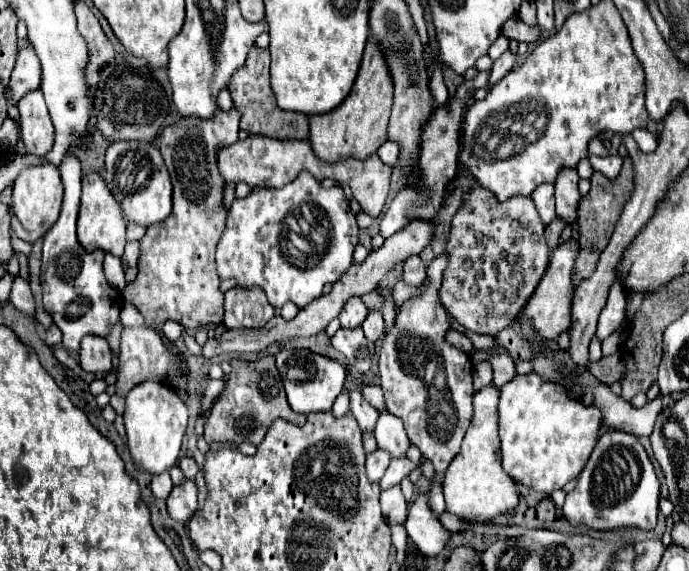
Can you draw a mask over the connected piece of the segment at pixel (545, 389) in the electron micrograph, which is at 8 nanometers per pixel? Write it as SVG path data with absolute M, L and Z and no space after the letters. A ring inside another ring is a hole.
M518 375L502 387L500 439L502 467L520 485L550 495L576 479L598 443L602 413L564 397L558 383L546 383L538 375Z

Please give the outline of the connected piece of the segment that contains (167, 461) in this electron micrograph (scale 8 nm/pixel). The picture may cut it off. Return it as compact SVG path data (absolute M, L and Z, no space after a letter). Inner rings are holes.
M146 381L138 383L126 395L124 427L128 433L128 449L136 465L144 467L150 473L170 471L180 459L180 445L188 423L188 409L174 389L168 389L164 383Z

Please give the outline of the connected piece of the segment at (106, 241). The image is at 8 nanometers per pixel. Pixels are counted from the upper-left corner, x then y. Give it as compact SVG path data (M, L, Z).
M90 173L82 179L82 203L78 213L78 241L84 245L86 251L102 249L104 253L112 253L116 257L122 257L124 245L126 245L126 221L122 217L122 209L118 207L118 201L108 191L106 183L98 173Z

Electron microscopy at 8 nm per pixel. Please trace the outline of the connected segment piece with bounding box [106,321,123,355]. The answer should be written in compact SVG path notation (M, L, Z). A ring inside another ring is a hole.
M118 321L112 326L111 331L106 338L111 351L116 355L119 355L119 346L122 330L123 325L121 324L120 321Z

